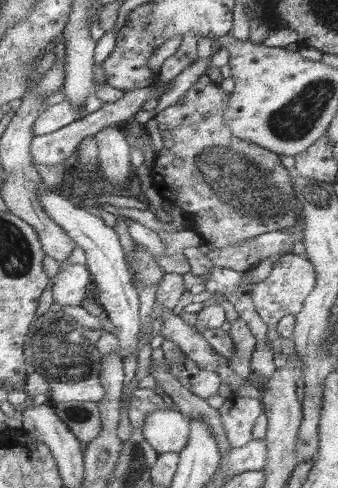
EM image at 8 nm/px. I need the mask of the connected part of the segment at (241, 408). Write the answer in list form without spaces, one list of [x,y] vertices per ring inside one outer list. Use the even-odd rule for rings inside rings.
[[[238,395],[227,399],[219,413],[233,448],[243,447],[253,439],[253,426],[265,414],[262,400]]]

